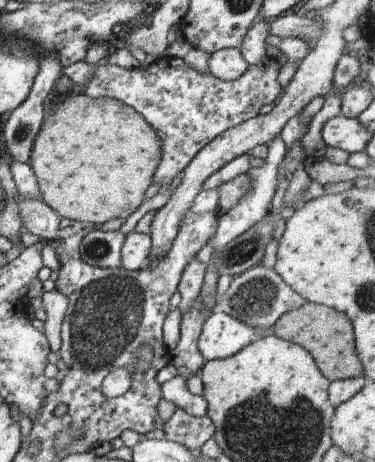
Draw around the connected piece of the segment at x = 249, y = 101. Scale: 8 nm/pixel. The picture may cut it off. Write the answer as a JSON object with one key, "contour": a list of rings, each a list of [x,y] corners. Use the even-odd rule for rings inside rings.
{"contour":[[[278,50],[279,57],[276,58],[265,58],[263,60],[260,60],[260,64],[248,64],[248,68],[246,68],[246,72],[238,78],[238,80],[230,80],[230,82],[226,82],[224,80],[218,80],[216,79],[216,76],[212,76],[210,72],[208,74],[200,74],[200,72],[196,72],[194,68],[190,68],[186,62],[184,62],[184,59],[180,58],[174,58],[174,57],[168,57],[164,56],[148,66],[140,66],[138,68],[132,68],[132,69],[126,69],[124,67],[120,67],[117,65],[108,64],[105,61],[101,62],[97,65],[96,72],[94,72],[94,78],[88,82],[86,89],[84,92],[90,96],[90,98],[112,98],[116,100],[120,100],[120,102],[123,102],[124,104],[127,104],[129,107],[134,108],[138,114],[141,114],[150,126],[154,128],[154,132],[158,134],[158,138],[160,138],[160,144],[162,144],[160,148],[160,162],[158,162],[158,168],[156,168],[156,172],[154,172],[153,176],[153,182],[154,183],[160,183],[161,186],[170,186],[172,184],[172,181],[179,175],[182,174],[182,172],[185,171],[185,168],[190,164],[190,161],[198,152],[200,152],[201,148],[204,148],[206,144],[209,142],[212,142],[214,138],[216,138],[219,134],[222,134],[222,132],[232,128],[233,126],[238,126],[239,124],[242,124],[244,121],[247,121],[248,119],[254,118],[255,116],[260,115],[260,108],[262,106],[266,106],[266,104],[272,104],[278,96],[280,96],[283,93],[283,88],[280,86],[280,83],[278,82],[278,74],[280,71],[280,68],[286,64],[286,56],[284,52],[281,52]]]}

